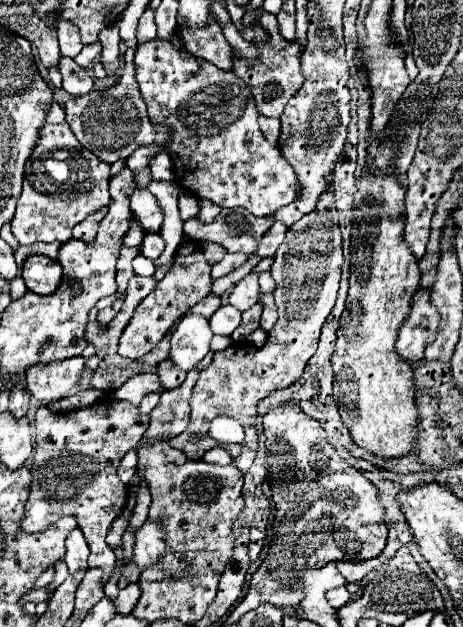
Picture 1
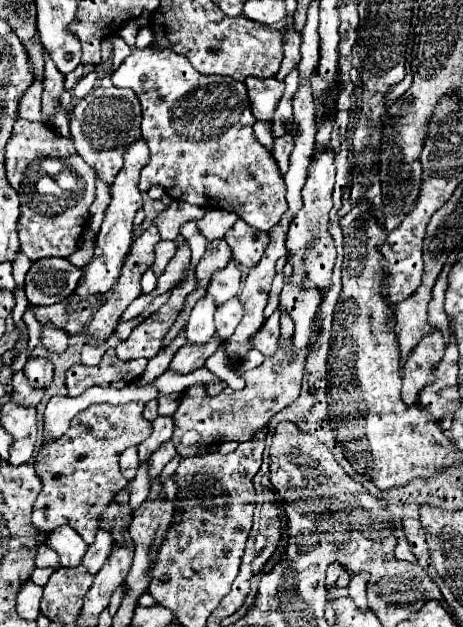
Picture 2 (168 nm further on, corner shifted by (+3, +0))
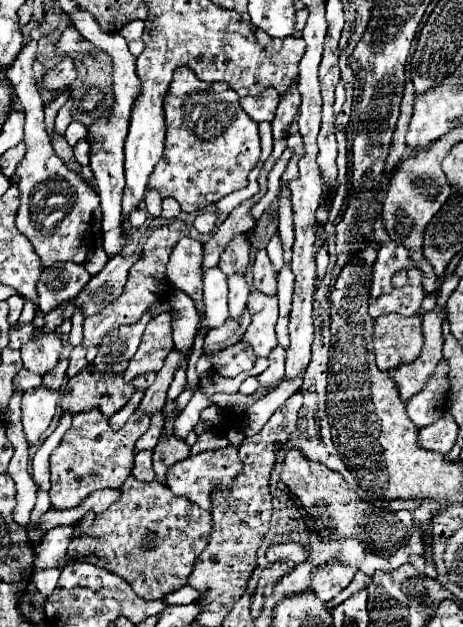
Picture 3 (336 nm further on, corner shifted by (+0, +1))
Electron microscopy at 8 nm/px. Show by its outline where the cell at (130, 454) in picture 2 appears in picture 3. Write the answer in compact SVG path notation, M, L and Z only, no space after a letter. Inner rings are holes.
M144 450L144 452L136 454L132 474L142 482L152 482L156 478L154 468L152 468L152 450Z

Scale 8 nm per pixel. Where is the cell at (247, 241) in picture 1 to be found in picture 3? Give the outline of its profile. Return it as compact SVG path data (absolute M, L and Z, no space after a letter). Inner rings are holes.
M266 250L256 252L256 260L252 266L254 272L254 288L266 294L276 294L276 270L266 254Z

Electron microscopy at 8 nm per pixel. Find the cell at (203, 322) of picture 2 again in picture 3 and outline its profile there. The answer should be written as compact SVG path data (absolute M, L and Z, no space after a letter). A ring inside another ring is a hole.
M214 266L204 272L204 304L206 304L206 316L210 328L218 328L228 318L228 286L224 272Z

